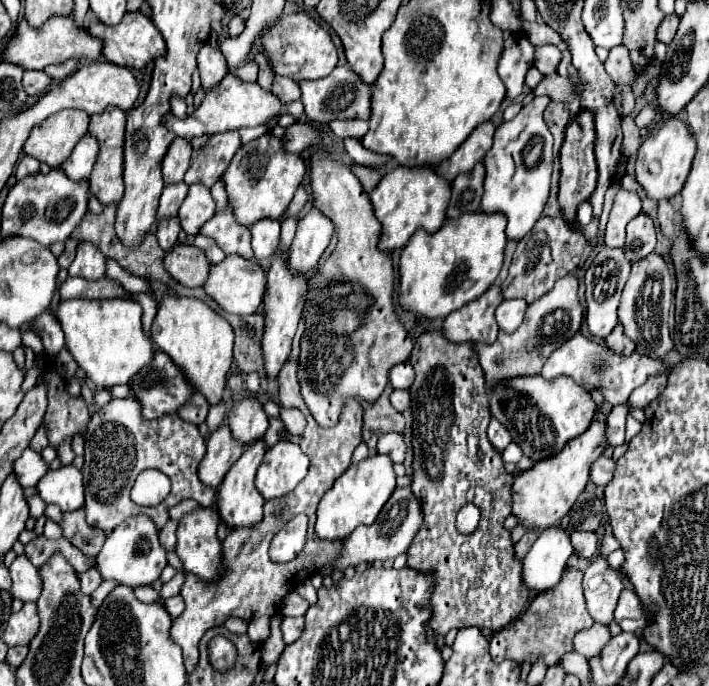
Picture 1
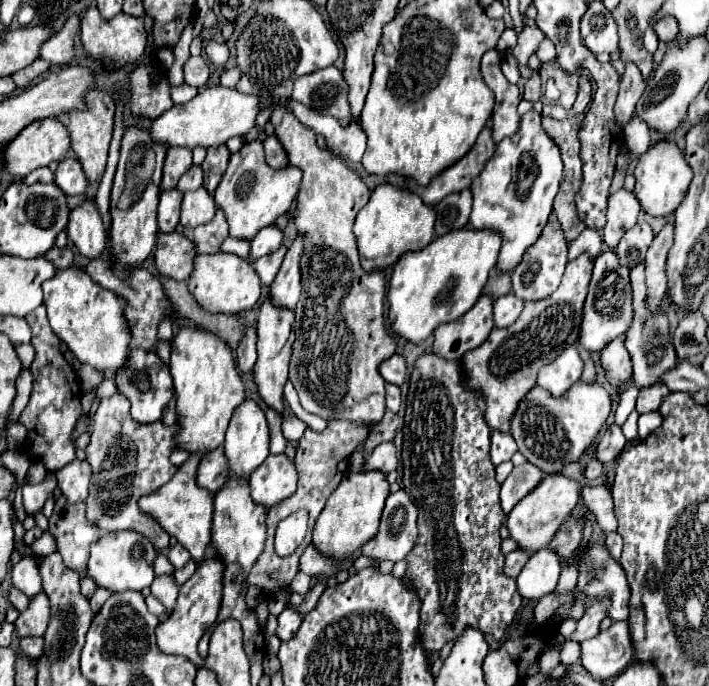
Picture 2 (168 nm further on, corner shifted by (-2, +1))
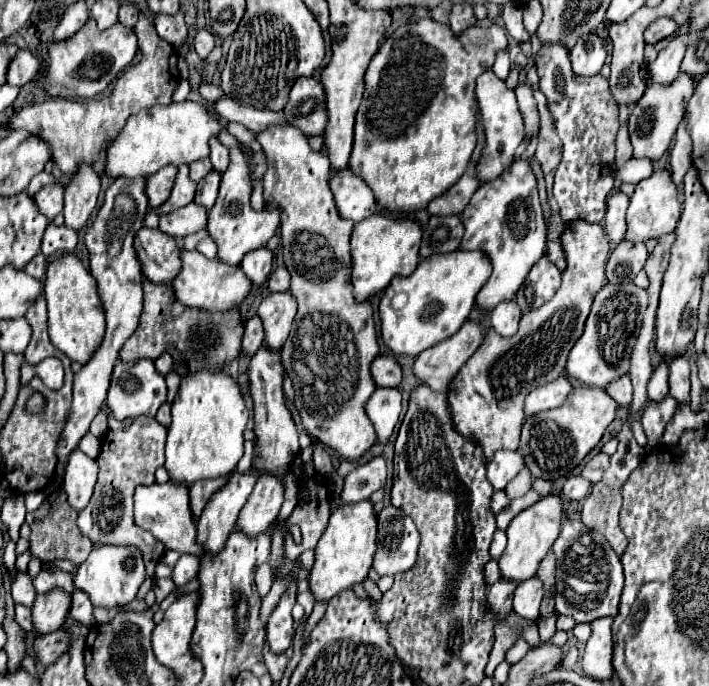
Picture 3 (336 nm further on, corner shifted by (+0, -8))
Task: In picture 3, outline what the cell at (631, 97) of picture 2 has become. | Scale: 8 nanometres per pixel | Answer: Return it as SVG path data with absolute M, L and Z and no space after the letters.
M621 125L617 131L617 139L615 139L615 147L617 147L617 157L615 157L615 165L621 167L625 161L631 159L633 149L631 149L631 141L629 141L629 133L627 133L627 125Z

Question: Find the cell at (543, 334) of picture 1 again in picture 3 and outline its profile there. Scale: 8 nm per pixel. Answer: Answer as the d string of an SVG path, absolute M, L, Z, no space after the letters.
M587 223L567 225L567 229L563 233L563 249L567 253L567 269L563 271L563 283L557 289L555 297L551 301L547 301L547 305L541 305L539 309L531 309L531 311L523 313L519 329L513 337L501 337L493 329L489 329L483 345L461 367L461 371L455 375L455 379L449 385L447 397L449 397L449 405L451 405L453 423L455 423L457 431L463 433L463 437L471 437L473 441L477 441L483 447L487 461L499 449L517 449L519 447L521 425L525 419L523 403L525 403L527 393L547 381L553 381L555 377L559 377L565 371L567 355L573 349L575 341L583 333L583 325L589 315L591 301L593 301L595 293L607 281L605 279L605 263L607 263L611 245L609 245L601 225L587 225Z

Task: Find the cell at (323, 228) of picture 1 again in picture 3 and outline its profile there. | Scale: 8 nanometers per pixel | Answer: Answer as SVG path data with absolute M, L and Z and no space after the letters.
M291 291L271 293L259 305L259 317L265 327L265 345L269 349L281 349L297 313L297 301Z

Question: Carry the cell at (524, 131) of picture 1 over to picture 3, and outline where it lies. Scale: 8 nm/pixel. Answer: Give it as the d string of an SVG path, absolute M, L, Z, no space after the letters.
M515 159L497 179L483 183L461 213L465 235L461 249L483 251L493 265L489 281L477 295L481 309L493 309L501 301L509 301L525 281L531 265L545 253L547 229L539 205L537 175L527 159Z

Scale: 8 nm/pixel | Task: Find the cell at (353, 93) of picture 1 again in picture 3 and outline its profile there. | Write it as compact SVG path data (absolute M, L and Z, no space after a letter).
M299 77L291 87L285 105L287 121L299 127L305 135L323 135L327 127L327 95L321 81L313 77Z

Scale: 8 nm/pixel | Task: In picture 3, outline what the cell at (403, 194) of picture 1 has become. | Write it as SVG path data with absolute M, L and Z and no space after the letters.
M373 213L371 217L367 217L359 225L355 225L353 233L351 233L351 259L353 259L353 293L355 293L357 301L369 299L377 291L383 291L395 275L413 273L415 267L419 265L421 237L423 237L423 231L421 231L419 223L409 221L409 219L393 219L383 213Z

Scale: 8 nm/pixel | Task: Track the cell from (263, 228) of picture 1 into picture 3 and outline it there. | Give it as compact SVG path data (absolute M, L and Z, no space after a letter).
M259 247L255 251L249 251L243 261L241 261L241 269L245 271L245 275L255 283L261 285L265 283L267 275L273 269L273 251L269 247Z

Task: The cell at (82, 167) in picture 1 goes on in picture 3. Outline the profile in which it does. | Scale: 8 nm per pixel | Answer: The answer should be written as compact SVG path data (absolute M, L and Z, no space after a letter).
M55 181L55 183L47 185L45 189L41 189L33 199L35 199L39 211L43 215L47 215L49 219L53 219L55 215L59 215L63 211L63 197L65 197L65 185Z

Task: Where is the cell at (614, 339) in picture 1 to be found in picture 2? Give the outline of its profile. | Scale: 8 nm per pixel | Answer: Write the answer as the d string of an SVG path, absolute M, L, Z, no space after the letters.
M621 340L611 342L601 352L601 368L605 370L605 376L611 386L623 386L631 380L631 356Z

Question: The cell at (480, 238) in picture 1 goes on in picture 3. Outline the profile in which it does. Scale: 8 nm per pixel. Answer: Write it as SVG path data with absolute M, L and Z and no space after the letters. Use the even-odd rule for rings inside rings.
M451 251L437 253L423 259L417 269L407 277L395 277L385 289L379 315L381 337L395 355L417 357L421 351L437 345L445 337L453 335L469 317L475 305L475 297L491 275L491 261L481 251ZM395 293L407 293L409 301L403 309L393 309L391 299Z

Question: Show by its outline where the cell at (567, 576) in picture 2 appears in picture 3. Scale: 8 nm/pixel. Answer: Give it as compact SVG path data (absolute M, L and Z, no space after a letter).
M551 613L549 617L539 617L537 619L537 629L539 629L541 641L549 641L555 635L555 631L557 631L557 627L555 627L557 617L559 617L559 613Z

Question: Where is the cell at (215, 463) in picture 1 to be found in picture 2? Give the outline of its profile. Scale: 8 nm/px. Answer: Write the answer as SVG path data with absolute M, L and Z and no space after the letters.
M219 446L217 450L203 454L197 468L197 484L215 496L227 480L225 470L227 470L227 460L223 454L223 446Z

